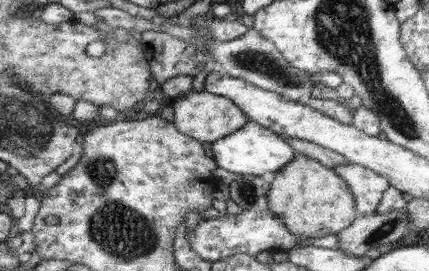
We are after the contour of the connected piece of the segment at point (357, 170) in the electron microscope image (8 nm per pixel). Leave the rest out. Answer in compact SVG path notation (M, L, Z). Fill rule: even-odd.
M349 163L333 168L347 181L355 195L359 213L376 213L385 192L392 187L388 178L363 165Z

